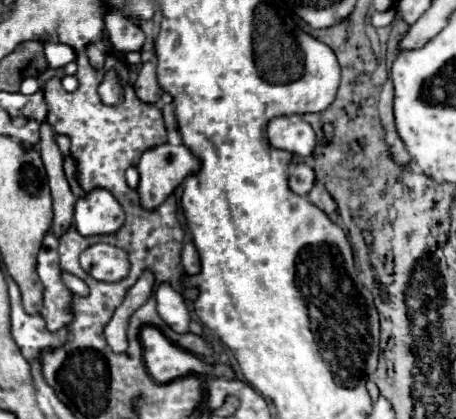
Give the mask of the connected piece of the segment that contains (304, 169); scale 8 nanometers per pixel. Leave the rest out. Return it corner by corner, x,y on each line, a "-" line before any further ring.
296,163
290,171
290,189
298,195
308,195
316,177
314,171
306,163

